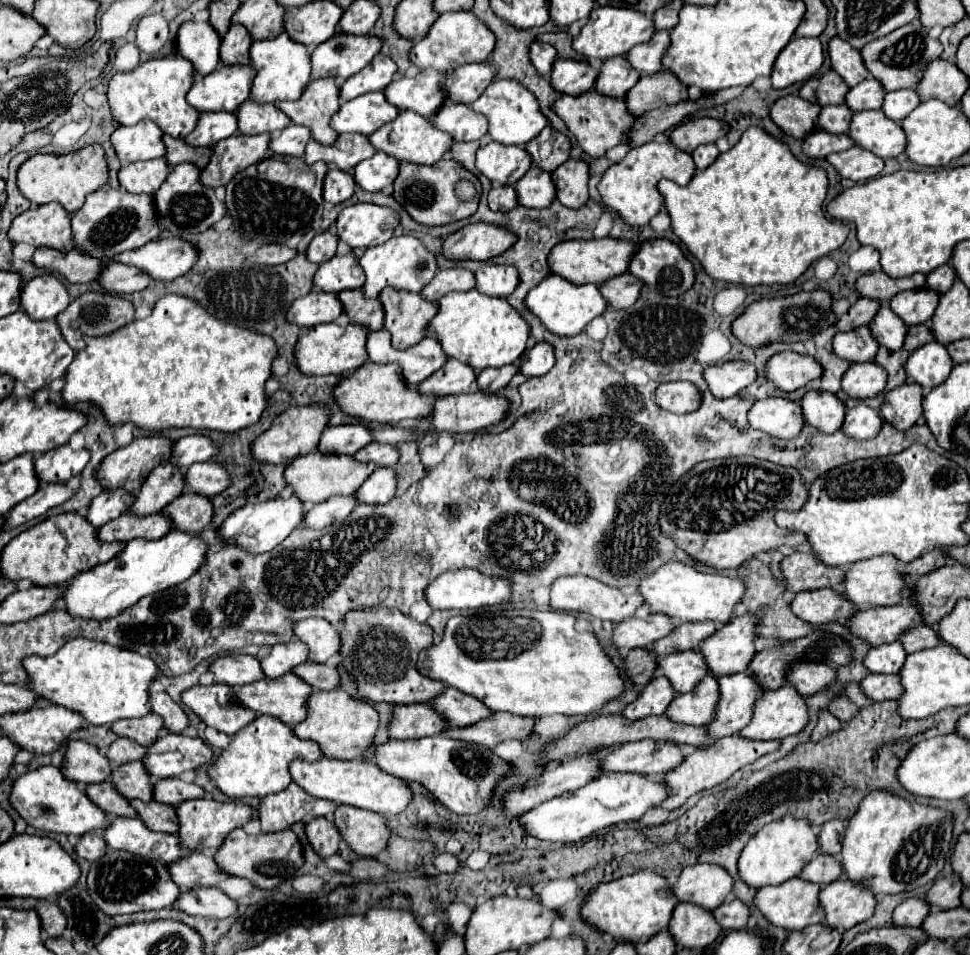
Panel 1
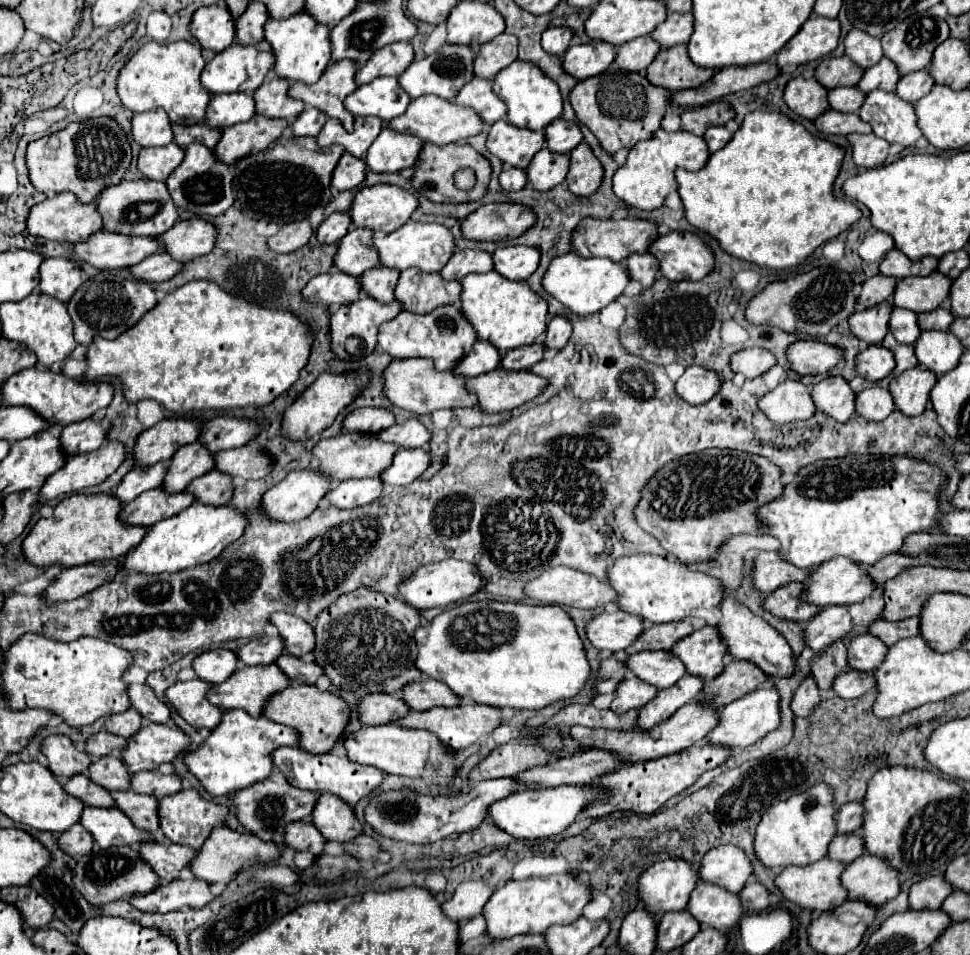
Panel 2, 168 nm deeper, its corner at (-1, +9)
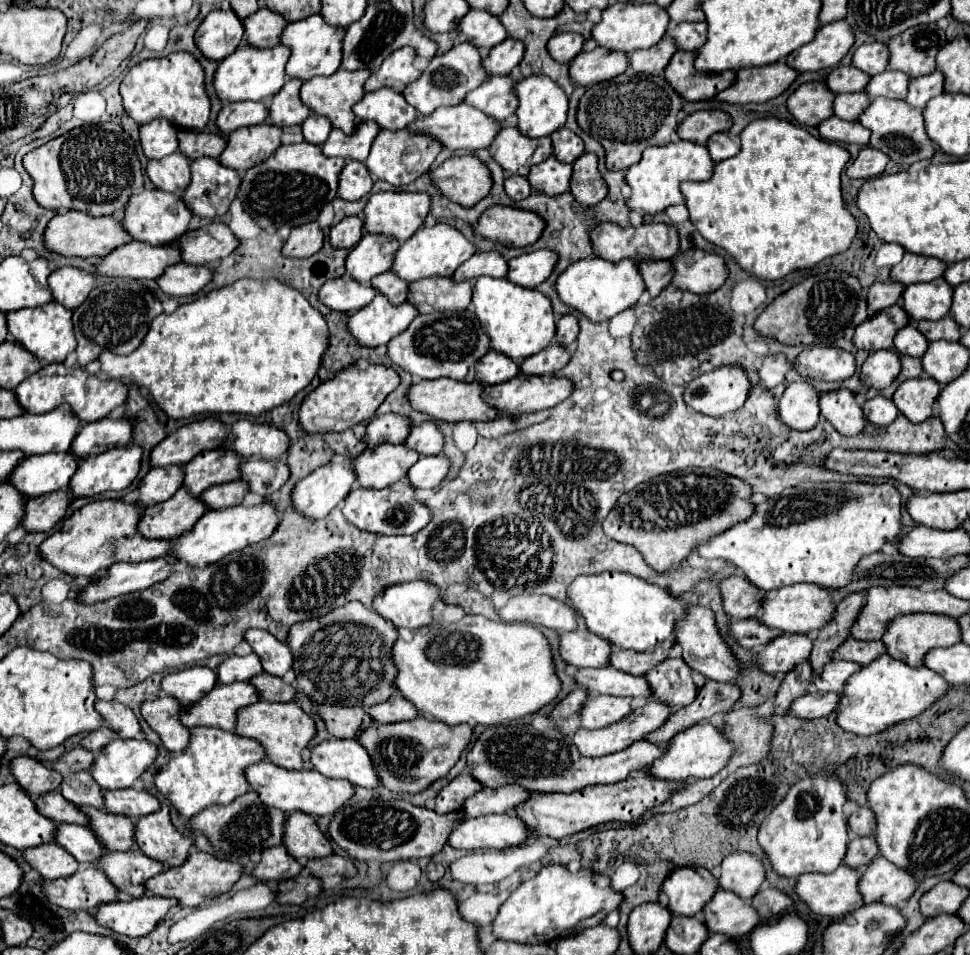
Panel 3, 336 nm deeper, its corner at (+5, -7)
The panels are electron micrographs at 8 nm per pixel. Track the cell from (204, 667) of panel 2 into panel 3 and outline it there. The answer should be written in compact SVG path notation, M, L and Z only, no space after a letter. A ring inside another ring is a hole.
M194 666L194 668L178 670L178 672L164 676L160 686L162 686L162 692L176 698L182 706L188 706L188 704L200 700L200 696L204 696L204 692L210 692L210 688L214 684L216 684L214 670Z

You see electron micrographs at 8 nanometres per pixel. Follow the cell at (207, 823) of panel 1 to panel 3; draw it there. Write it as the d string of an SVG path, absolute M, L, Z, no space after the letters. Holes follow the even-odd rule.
M162 804L160 810L142 816L134 824L134 842L142 854L168 866L182 864L192 848L192 838L172 826L168 804Z

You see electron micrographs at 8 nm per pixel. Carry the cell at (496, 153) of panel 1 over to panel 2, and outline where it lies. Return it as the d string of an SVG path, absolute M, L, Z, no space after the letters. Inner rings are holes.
M498 120L488 132L486 148L506 166L524 170L530 164L532 156L544 146L544 142L544 132L520 130L506 124L506 120Z

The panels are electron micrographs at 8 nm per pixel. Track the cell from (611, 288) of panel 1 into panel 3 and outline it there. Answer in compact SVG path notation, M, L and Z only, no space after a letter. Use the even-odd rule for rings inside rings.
M642 260L640 272L652 296L658 296L672 282L672 276L674 276L672 260Z

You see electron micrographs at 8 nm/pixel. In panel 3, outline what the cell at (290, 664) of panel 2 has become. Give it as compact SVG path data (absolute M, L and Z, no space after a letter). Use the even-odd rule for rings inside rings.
M262 672L260 676L254 676L250 682L256 688L260 700L266 700L266 702L292 702L296 694L296 690L290 684L282 682L282 678L268 676L266 672Z

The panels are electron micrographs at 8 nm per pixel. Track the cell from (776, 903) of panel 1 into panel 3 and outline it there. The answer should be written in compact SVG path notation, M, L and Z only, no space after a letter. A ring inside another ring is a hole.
M842 864L836 872L808 872L798 878L796 892L800 900L804 900L812 912L820 916L842 918L848 912L864 906L862 894L858 890L858 882L862 872Z

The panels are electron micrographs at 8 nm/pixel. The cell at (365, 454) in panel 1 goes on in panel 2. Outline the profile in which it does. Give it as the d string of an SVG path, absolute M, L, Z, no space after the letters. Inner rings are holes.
M412 418L378 432L376 438L382 442L398 444L400 448L422 448L430 440L430 432L424 428L422 422Z

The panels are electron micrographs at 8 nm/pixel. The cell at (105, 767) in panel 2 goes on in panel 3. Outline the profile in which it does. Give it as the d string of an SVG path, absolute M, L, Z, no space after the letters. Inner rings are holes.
M76 772L66 776L60 784L60 792L68 802L76 806L86 804L98 810L104 808L104 794L100 792L100 788L96 788L96 782L92 780L92 776L88 776L88 772Z

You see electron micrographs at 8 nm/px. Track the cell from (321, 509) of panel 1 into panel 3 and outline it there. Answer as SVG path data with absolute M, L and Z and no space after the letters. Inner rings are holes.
M400 480L382 490L358 486L346 496L342 512L356 528L376 534L416 534L432 522L432 510L414 498L414 486L406 480Z

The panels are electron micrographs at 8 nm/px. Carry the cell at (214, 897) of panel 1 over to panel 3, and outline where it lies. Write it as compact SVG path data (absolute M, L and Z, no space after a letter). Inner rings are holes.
M142 896L132 898L128 902L118 900L100 904L96 912L92 912L92 916L104 928L110 928L130 938L142 938L156 928L156 924L166 916L172 906L176 906L176 900L160 896Z

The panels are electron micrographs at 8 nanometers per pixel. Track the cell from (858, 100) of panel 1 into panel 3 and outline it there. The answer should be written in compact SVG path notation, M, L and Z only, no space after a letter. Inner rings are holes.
M886 70L882 74L872 76L870 84L866 86L866 92L870 94L870 98L906 98L908 94L908 84L910 78L904 72L898 70Z

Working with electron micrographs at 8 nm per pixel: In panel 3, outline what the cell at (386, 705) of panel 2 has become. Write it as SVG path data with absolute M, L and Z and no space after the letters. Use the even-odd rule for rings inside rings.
M316 704L314 712L324 720L326 730L334 738L356 738L370 724L370 716L362 708Z

